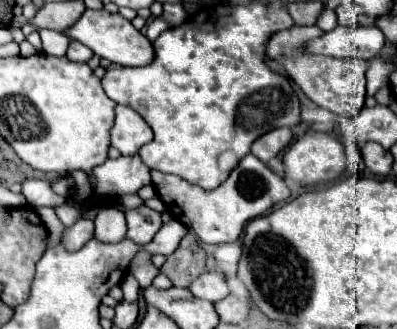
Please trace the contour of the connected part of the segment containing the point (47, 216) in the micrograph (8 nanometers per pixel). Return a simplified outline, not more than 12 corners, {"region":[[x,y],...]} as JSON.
{"region":[[51,207],[36,208],[49,231],[47,246],[56,246],[65,227]]}

